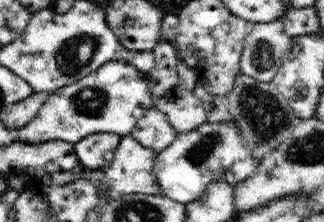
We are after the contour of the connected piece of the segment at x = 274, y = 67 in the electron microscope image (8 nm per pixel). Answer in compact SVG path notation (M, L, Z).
M275 20L269 23L257 23L253 29L245 35L241 61L239 61L239 73L252 77L260 82L269 83L277 75L281 67L281 61L286 52L291 48L293 39L285 33L282 20Z

